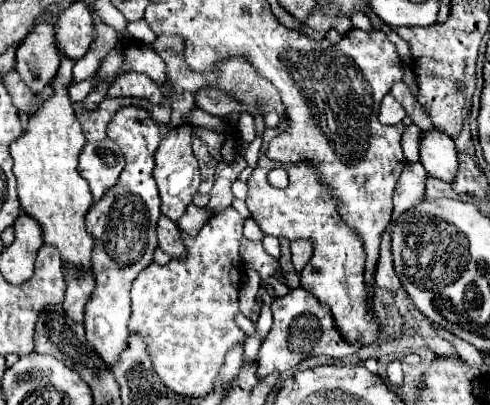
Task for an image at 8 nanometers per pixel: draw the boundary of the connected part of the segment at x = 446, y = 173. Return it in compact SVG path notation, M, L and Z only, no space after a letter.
M438 130L422 134L420 162L426 168L428 176L434 176L444 182L452 182L458 172L458 158L456 158L454 142Z

